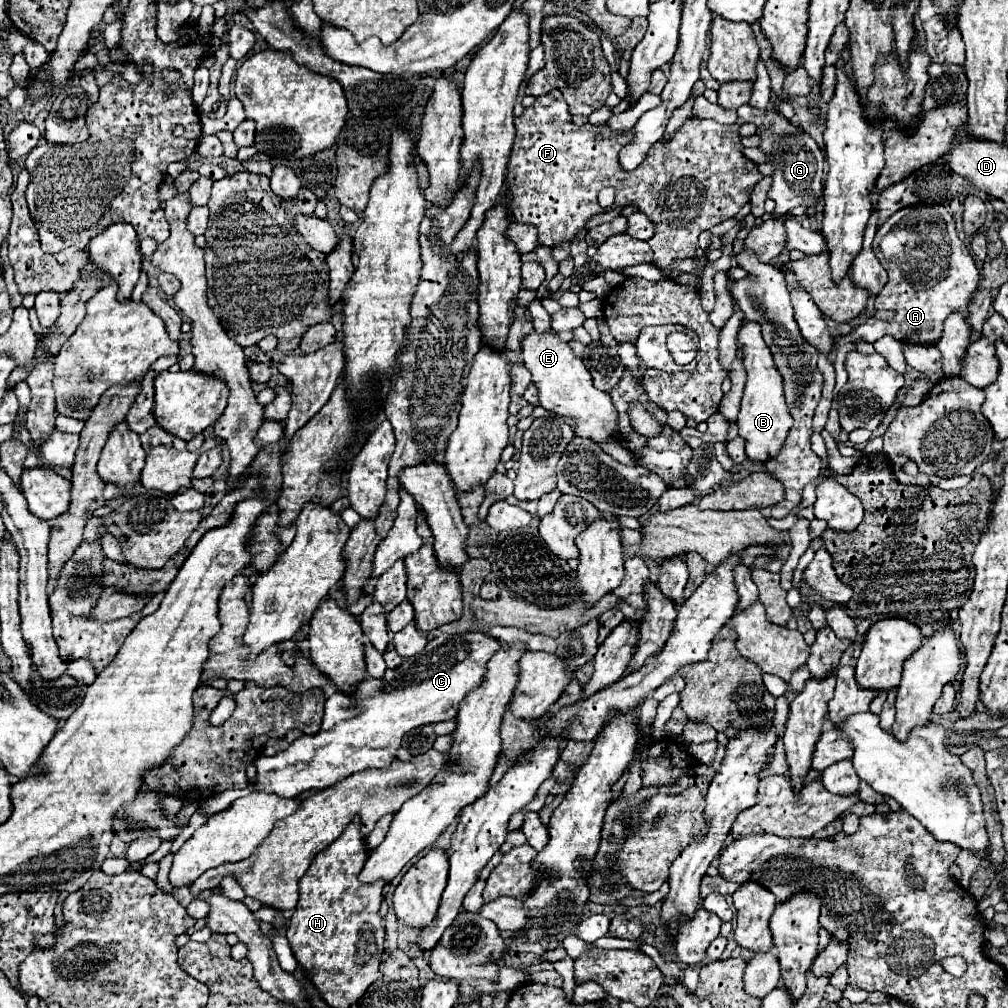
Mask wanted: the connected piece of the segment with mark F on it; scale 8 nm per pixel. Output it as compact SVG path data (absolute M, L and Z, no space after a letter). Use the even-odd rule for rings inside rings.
M549 95L539 97L521 117L515 119L517 137L511 151L509 173L507 173L507 195L511 197L507 203L507 213L515 223L535 225L539 231L539 245L555 247L563 241L571 241L579 231L585 229L587 221L593 215L603 213L597 203L597 193L603 187L613 187L615 201L612 208L637 205L641 213L645 213L655 223L655 235L647 241L655 253L655 263L661 269L667 269L675 259L695 257L697 237L701 231L711 229L713 225L731 219L739 213L739 209L749 201L749 195L755 183L761 181L761 173L753 161L743 155L739 125L721 125L711 119L689 119L675 133L669 143L655 143L651 147L643 165L635 171L623 171L617 161L617 153L631 141L633 131L625 135L615 135L607 125L583 125L577 127L571 123L571 115L567 111L567 103L563 99L551 99ZM595 135L603 135L603 141L595 141Z

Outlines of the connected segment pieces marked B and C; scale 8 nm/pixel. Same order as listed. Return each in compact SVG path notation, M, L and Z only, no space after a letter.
M745 321L739 329L737 341L743 345L743 365L747 369L747 385L741 399L741 409L735 419L739 427L739 437L745 439L745 455L753 463L767 463L783 449L783 443L793 427L793 419L789 415L785 393L783 393L783 377L779 375L773 355L761 337L759 323Z
M441 633L429 641L419 655L405 659L401 667L387 669L383 679L369 677L351 693L333 693L325 703L323 727L317 735L301 735L285 751L273 757L257 757L257 779L251 781L255 791L293 799L309 791L331 787L367 767L388 767L407 731L457 717L459 703L469 691L479 687L487 659L491 659L499 647L499 641L483 633Z

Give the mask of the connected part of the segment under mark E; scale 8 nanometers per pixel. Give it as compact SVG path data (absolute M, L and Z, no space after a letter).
M535 329L521 341L521 353L525 367L533 375L533 383L539 389L539 405L555 415L567 415L577 421L575 433L579 437L593 439L597 443L605 441L619 441L613 437L615 433L615 407L611 403L611 397L605 391L599 391L593 387L591 375L587 367L583 365L581 357L571 351L571 347L559 339L555 331L549 333L537 333Z

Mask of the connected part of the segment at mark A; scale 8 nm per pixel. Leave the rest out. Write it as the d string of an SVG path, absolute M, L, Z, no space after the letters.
M935 205L935 209L907 207L891 215L891 219L877 229L873 253L889 273L889 281L877 295L875 307L891 309L895 311L895 317L891 321L867 321L837 343L837 357L833 361L837 373L835 391L847 383L845 357L847 353L855 351L857 341L875 343L877 339L891 335L903 343L935 345L941 339L943 323L951 313L959 311L965 319L969 317L967 307L973 293L979 289L981 273L969 255L969 249L957 237L955 221L943 205Z

